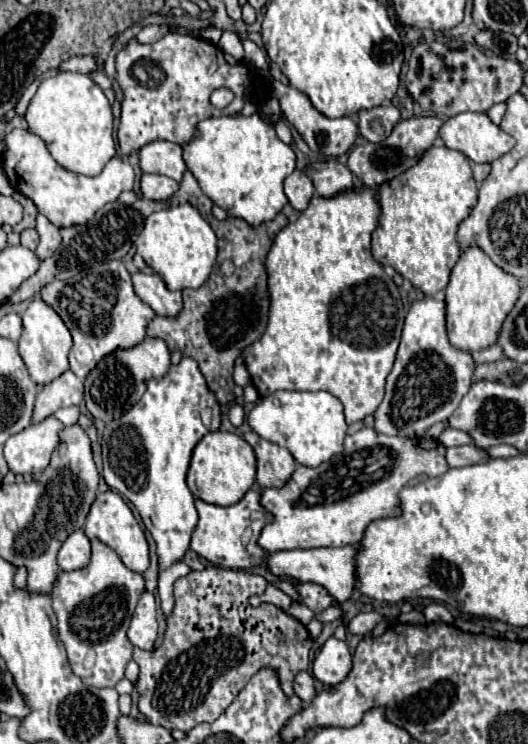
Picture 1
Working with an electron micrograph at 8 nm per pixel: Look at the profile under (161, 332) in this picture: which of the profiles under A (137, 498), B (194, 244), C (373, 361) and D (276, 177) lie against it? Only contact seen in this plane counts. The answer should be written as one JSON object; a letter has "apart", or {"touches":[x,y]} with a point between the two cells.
{"A":{"touches":[204,378]},"B":{"touches":[211,229]},"C":{"touches":[267,289]},"D":{"touches":[252,225]}}

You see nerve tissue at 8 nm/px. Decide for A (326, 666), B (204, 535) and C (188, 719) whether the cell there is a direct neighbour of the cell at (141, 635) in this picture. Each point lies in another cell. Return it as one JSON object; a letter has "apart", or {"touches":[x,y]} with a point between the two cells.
{"A":"apart","B":"apart","C":{"touches":[144,649]}}

